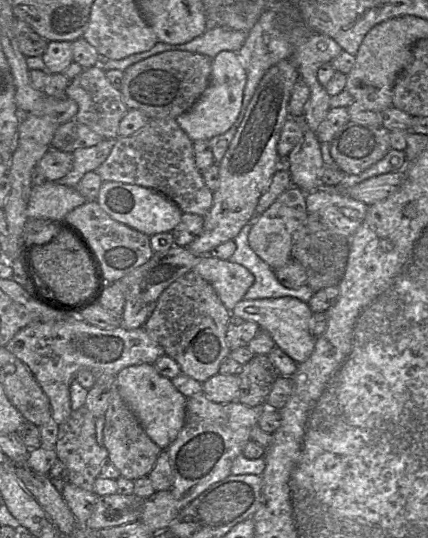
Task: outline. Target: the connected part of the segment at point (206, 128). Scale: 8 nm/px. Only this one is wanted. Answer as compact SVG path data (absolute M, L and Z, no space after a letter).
M227 50L219 52L212 61L211 80L207 89L191 109L176 118L176 122L192 141L210 140L225 133L240 112L245 84L246 71L238 54Z

